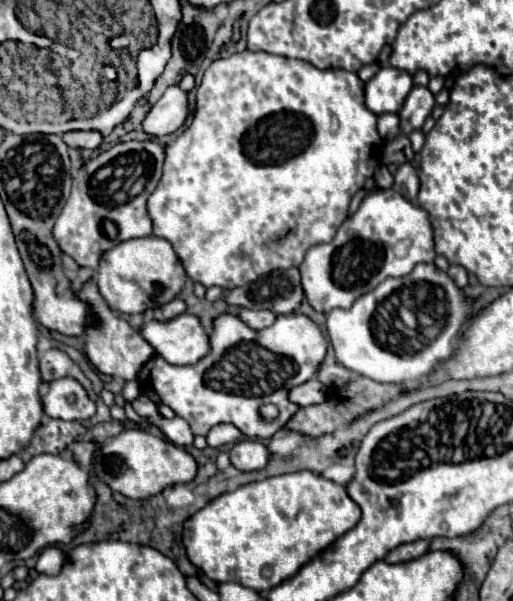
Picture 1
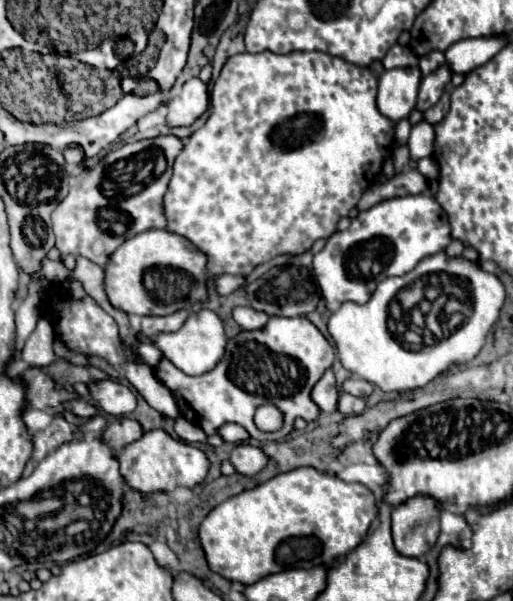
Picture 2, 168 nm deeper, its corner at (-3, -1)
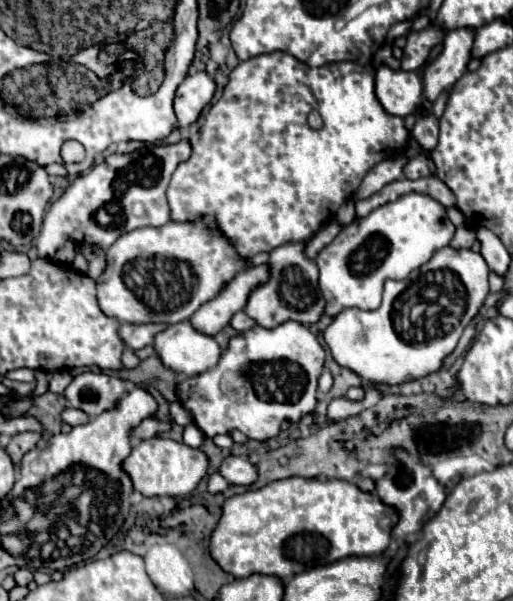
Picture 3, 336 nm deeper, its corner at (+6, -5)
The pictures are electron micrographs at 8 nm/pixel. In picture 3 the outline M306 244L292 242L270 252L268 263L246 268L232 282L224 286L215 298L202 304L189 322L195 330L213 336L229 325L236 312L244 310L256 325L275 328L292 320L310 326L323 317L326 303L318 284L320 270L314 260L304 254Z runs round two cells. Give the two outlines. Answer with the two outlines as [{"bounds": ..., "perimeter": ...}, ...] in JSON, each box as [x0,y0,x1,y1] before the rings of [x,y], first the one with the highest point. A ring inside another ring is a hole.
[{"bounds":[244,242,326,329],"perimeter":[[[292,242],[270,252],[268,265],[271,279],[252,290],[244,308],[256,325],[271,329],[292,320],[310,326],[323,317],[326,303],[318,284],[320,270],[314,260],[305,256],[305,246],[303,242]]]},{"bounds":[189,263,271,336],"perimeter":[[[268,263],[246,268],[232,282],[224,286],[215,298],[202,304],[191,316],[189,322],[195,330],[213,336],[229,325],[236,312],[244,310],[249,295],[256,286],[262,286],[271,279]]]}]

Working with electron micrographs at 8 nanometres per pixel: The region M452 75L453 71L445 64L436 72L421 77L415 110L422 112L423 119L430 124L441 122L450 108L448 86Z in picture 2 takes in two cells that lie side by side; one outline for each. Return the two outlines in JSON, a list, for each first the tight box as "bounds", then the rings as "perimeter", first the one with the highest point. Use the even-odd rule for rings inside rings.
[{"bounds":[415,64,453,115],"perimeter":[[[445,64],[436,72],[421,77],[415,110],[422,112],[423,115],[429,108],[438,103],[443,90],[448,88],[452,75],[453,71]]]},{"bounds":[423,88,450,124],"perimeter":[[[448,88],[443,90],[443,94],[440,96],[440,100],[432,108],[429,108],[425,114],[423,114],[423,119],[430,122],[430,124],[438,124],[446,116],[448,109],[450,108],[450,90]]]}]

